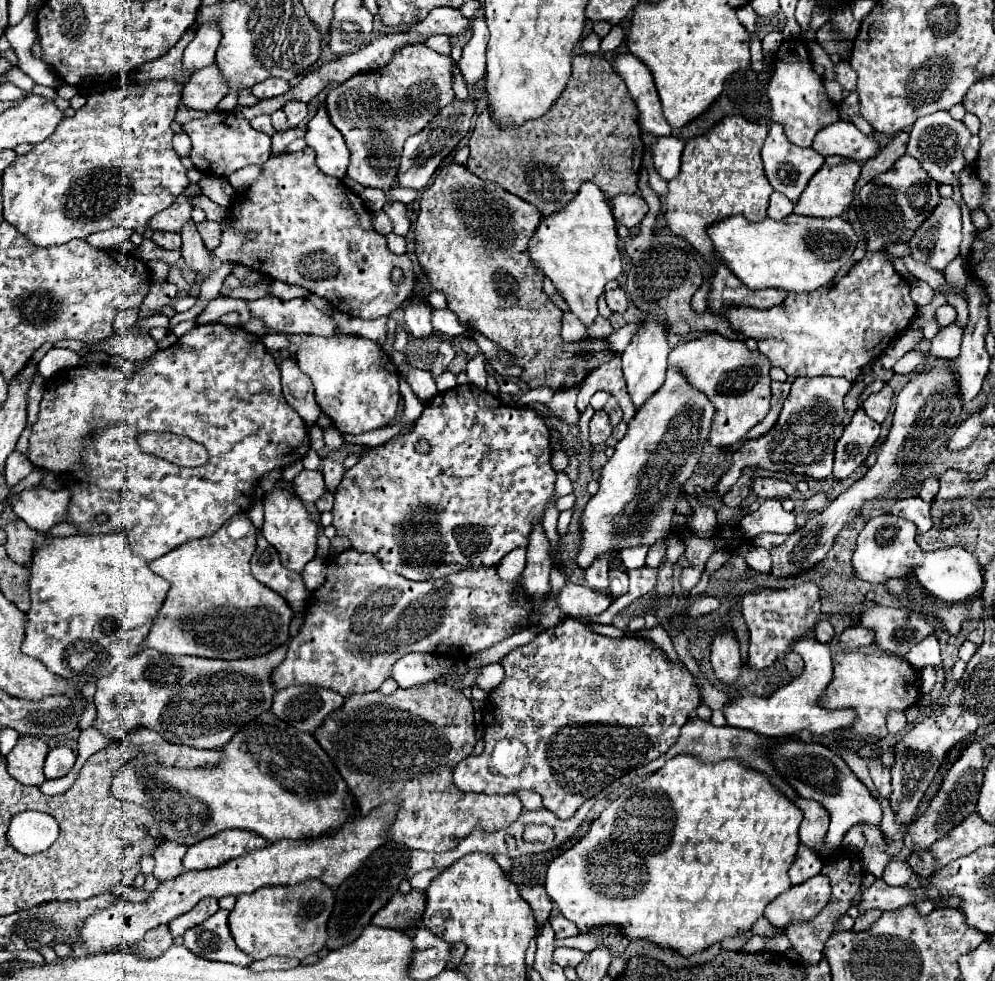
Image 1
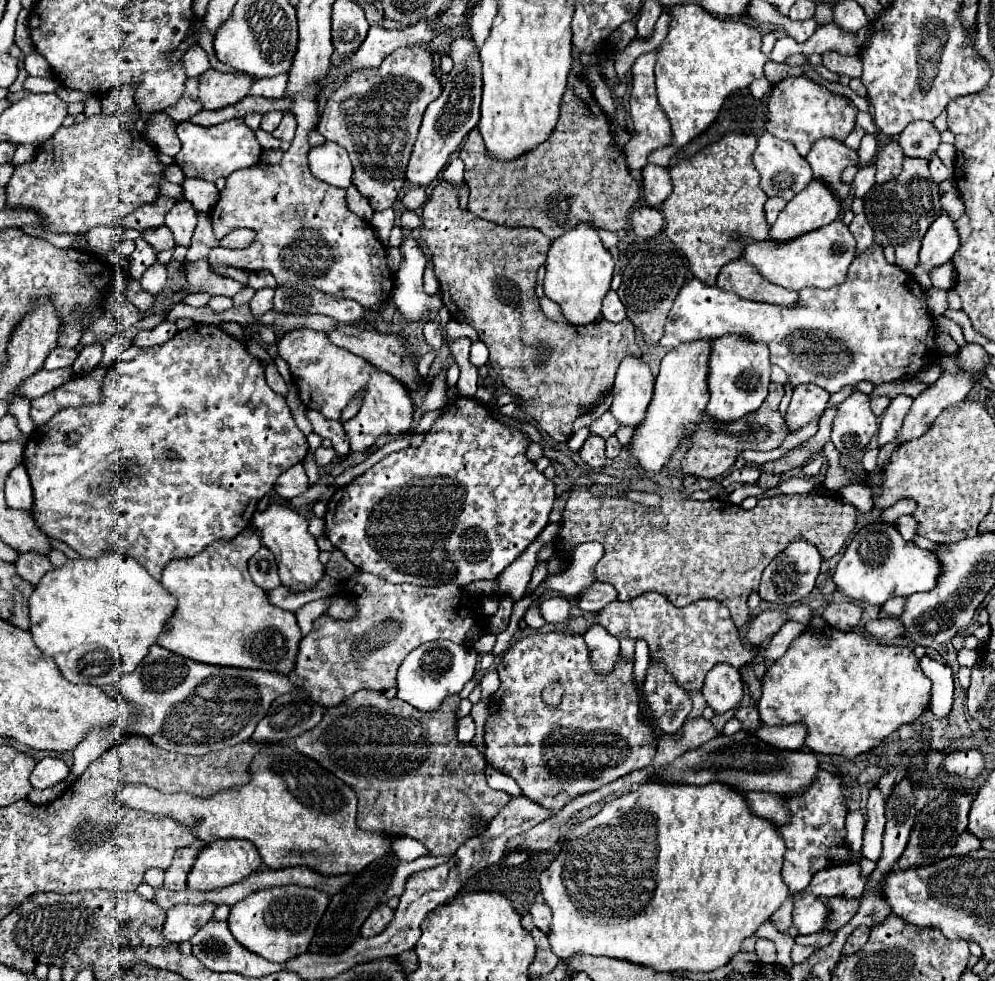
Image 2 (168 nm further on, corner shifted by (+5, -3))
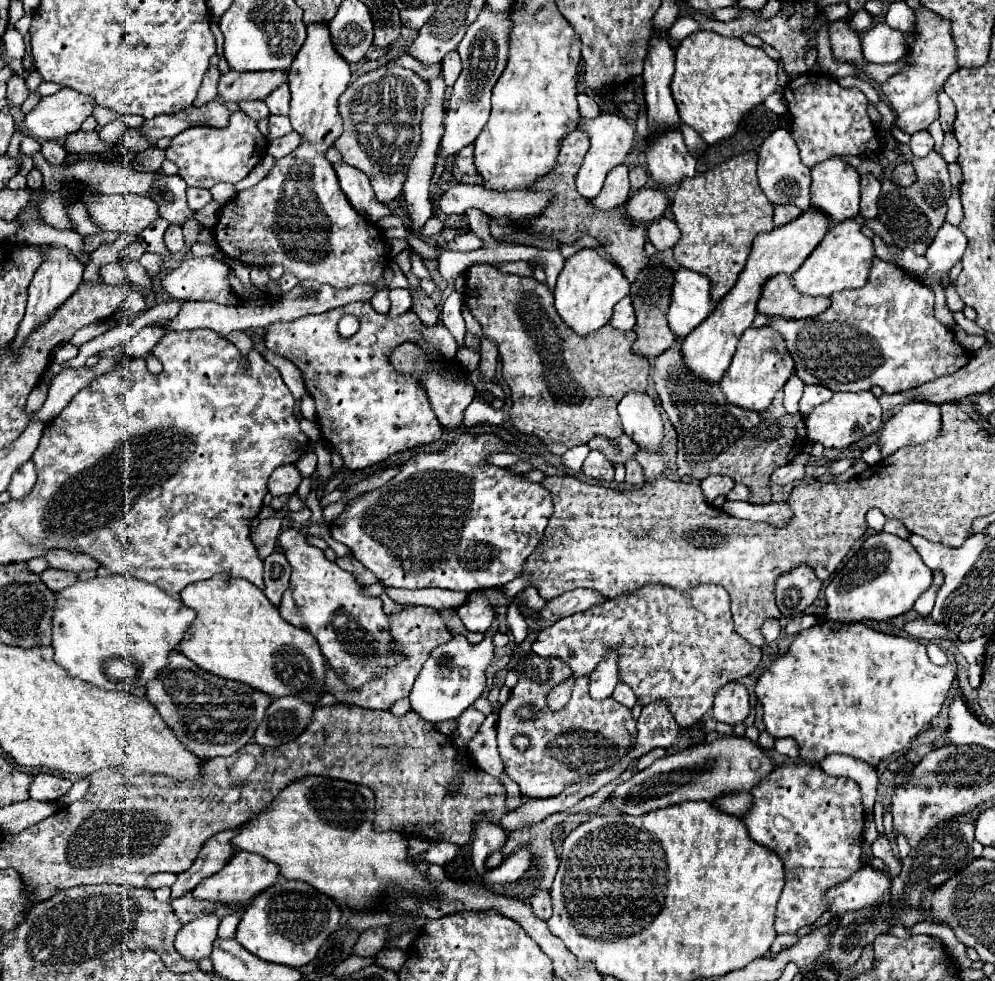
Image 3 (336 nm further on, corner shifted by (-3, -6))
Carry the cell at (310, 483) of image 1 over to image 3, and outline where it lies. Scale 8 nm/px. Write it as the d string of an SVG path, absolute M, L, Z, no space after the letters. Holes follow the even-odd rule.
M288 464L288 466L282 466L282 468L272 472L268 488L270 488L272 496L282 496L282 494L290 496L298 490L300 482L302 482L300 470L294 464Z

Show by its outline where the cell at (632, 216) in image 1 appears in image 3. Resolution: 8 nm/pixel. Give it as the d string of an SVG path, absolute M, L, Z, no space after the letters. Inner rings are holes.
M666 216L650 222L646 234L648 234L648 240L652 242L652 246L656 250L672 248L678 242L678 238L680 238L680 232L678 232L676 222L670 220L670 218L666 218Z

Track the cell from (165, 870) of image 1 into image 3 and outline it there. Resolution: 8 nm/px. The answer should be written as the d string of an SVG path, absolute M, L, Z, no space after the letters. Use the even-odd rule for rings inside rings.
M226 830L214 834L206 844L200 848L198 858L194 864L178 874L178 880L172 884L172 898L178 898L186 892L192 892L204 878L216 874L234 854L234 846L230 844L230 838L236 834L236 830Z

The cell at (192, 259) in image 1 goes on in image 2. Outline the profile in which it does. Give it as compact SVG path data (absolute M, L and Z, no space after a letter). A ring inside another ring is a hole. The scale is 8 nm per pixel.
M186 199L176 201L174 209L166 213L166 221L164 221L164 225L174 233L176 245L186 245L186 247L190 247L190 237L196 229L196 223L198 223L198 215L190 205L190 201Z

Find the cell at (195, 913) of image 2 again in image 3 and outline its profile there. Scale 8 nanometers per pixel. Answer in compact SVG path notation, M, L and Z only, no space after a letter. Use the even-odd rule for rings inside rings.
M204 914L196 920L190 920L176 934L176 950L190 960L208 958L212 952L218 924L220 918L216 914Z

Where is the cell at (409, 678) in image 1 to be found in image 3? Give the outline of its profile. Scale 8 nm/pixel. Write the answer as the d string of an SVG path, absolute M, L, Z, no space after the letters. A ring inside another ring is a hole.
M458 634L450 642L440 644L430 652L430 658L424 662L414 688L410 692L412 710L418 712L428 722L444 722L458 718L474 700L480 698L486 686L486 668L494 658L492 638L486 636L480 644L470 644L466 636Z

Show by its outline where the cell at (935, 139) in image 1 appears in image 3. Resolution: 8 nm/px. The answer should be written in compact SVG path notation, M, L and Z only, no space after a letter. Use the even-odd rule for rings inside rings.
M920 130L920 132L912 134L910 148L912 148L912 152L914 152L916 156L926 156L926 154L930 154L930 152L932 152L932 148L934 148L934 140L932 140L930 132Z

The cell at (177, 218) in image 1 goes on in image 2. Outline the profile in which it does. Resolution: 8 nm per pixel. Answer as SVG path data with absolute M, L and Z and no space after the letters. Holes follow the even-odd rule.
M158 197L150 205L142 205L142 209L136 209L134 213L130 213L130 217L122 217L122 221L118 221L116 227L138 229L138 231L146 231L150 227L160 227L164 223L166 213L172 207L174 207L174 199Z

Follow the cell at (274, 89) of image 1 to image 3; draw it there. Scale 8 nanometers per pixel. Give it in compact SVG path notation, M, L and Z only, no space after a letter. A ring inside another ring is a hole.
M284 82L282 86L278 86L268 98L266 104L270 108L272 114L288 114L288 106L290 106L290 92L288 92L288 82Z

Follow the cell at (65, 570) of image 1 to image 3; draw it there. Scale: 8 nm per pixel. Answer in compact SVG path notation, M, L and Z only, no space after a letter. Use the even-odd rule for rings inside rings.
M96 576L96 578L90 578L86 582L78 580L76 584L64 588L64 590L54 592L54 596L56 596L56 600L54 600L54 612L52 612L52 650L54 650L54 660L58 664L62 664L62 668L66 668L70 672L70 676L80 678L84 682L90 682L90 684L94 684L94 686L98 686L102 690L122 690L122 692L130 692L130 694L142 694L144 688L146 688L146 682L152 680L168 664L170 650L174 650L178 646L178 642L182 640L186 628L196 618L194 610L186 608L180 600L176 600L170 594L162 592L158 586L144 584L142 580L130 578L130 576Z

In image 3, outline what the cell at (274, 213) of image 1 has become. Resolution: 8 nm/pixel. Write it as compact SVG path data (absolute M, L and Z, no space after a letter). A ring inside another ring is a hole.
M324 22L308 24L308 38L302 44L300 52L296 54L290 70L290 122L292 128L302 134L302 144L290 152L288 156L280 158L270 174L250 190L238 192L220 212L218 224L214 226L214 236L222 252L238 262L248 266L284 266L284 272L294 274L296 278L310 278L322 284L330 284L338 290L352 288L354 284L372 284L376 286L378 280L384 278L384 270L390 262L386 240L382 238L380 230L368 222L364 216L350 206L348 198L338 186L336 172L332 164L326 160L324 152L328 146L342 132L342 118L338 114L338 98L342 96L344 88L350 84L350 64L342 60L332 44L330 30Z

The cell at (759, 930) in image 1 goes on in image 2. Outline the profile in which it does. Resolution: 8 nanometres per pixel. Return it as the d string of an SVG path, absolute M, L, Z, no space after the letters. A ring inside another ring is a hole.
M818 931L810 935L798 935L795 938L796 944L811 945L815 949L823 949L827 947L833 940L835 933L829 931Z

